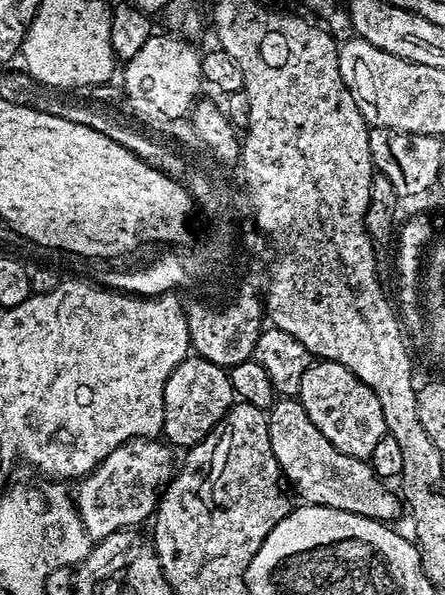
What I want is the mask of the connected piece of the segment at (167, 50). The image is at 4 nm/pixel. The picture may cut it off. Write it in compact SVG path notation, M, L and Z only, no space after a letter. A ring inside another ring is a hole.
M152 33L143 48L125 62L122 75L126 99L133 109L131 112L160 125L187 116L204 81L201 52L189 40L172 33L165 34Z

